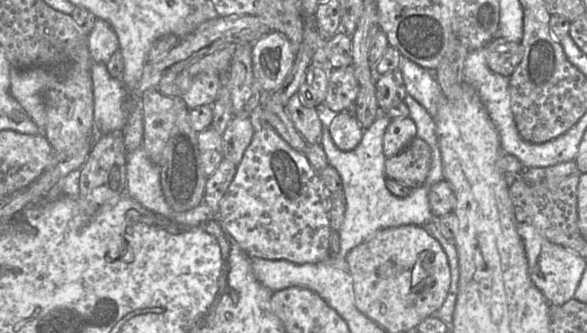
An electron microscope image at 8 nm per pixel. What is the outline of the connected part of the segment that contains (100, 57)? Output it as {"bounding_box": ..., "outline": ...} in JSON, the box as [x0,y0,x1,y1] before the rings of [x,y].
{"bounding_box":[87,18,119,63],"outline":[[[97,18],[92,31],[87,35],[88,48],[93,63],[106,63],[119,49],[118,37],[105,20]]]}

